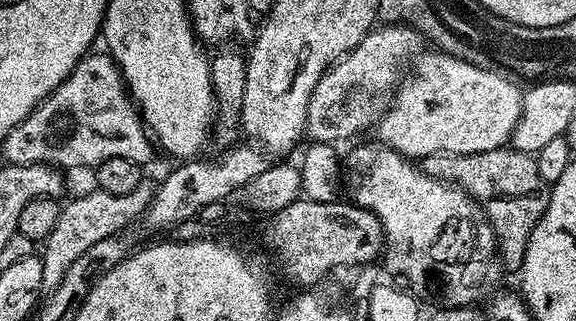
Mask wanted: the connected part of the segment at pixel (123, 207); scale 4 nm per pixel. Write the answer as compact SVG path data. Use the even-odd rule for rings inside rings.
M144 182L137 186L129 194L109 194L92 190L84 196L79 196L76 200L71 200L68 204L62 205L57 226L53 228L53 234L48 236L42 245L41 259L43 262L43 286L44 289L52 290L58 286L69 266L81 258L90 248L95 248L97 242L110 240L120 235L126 224L131 224L135 219L142 217L153 199L153 188L150 183Z

